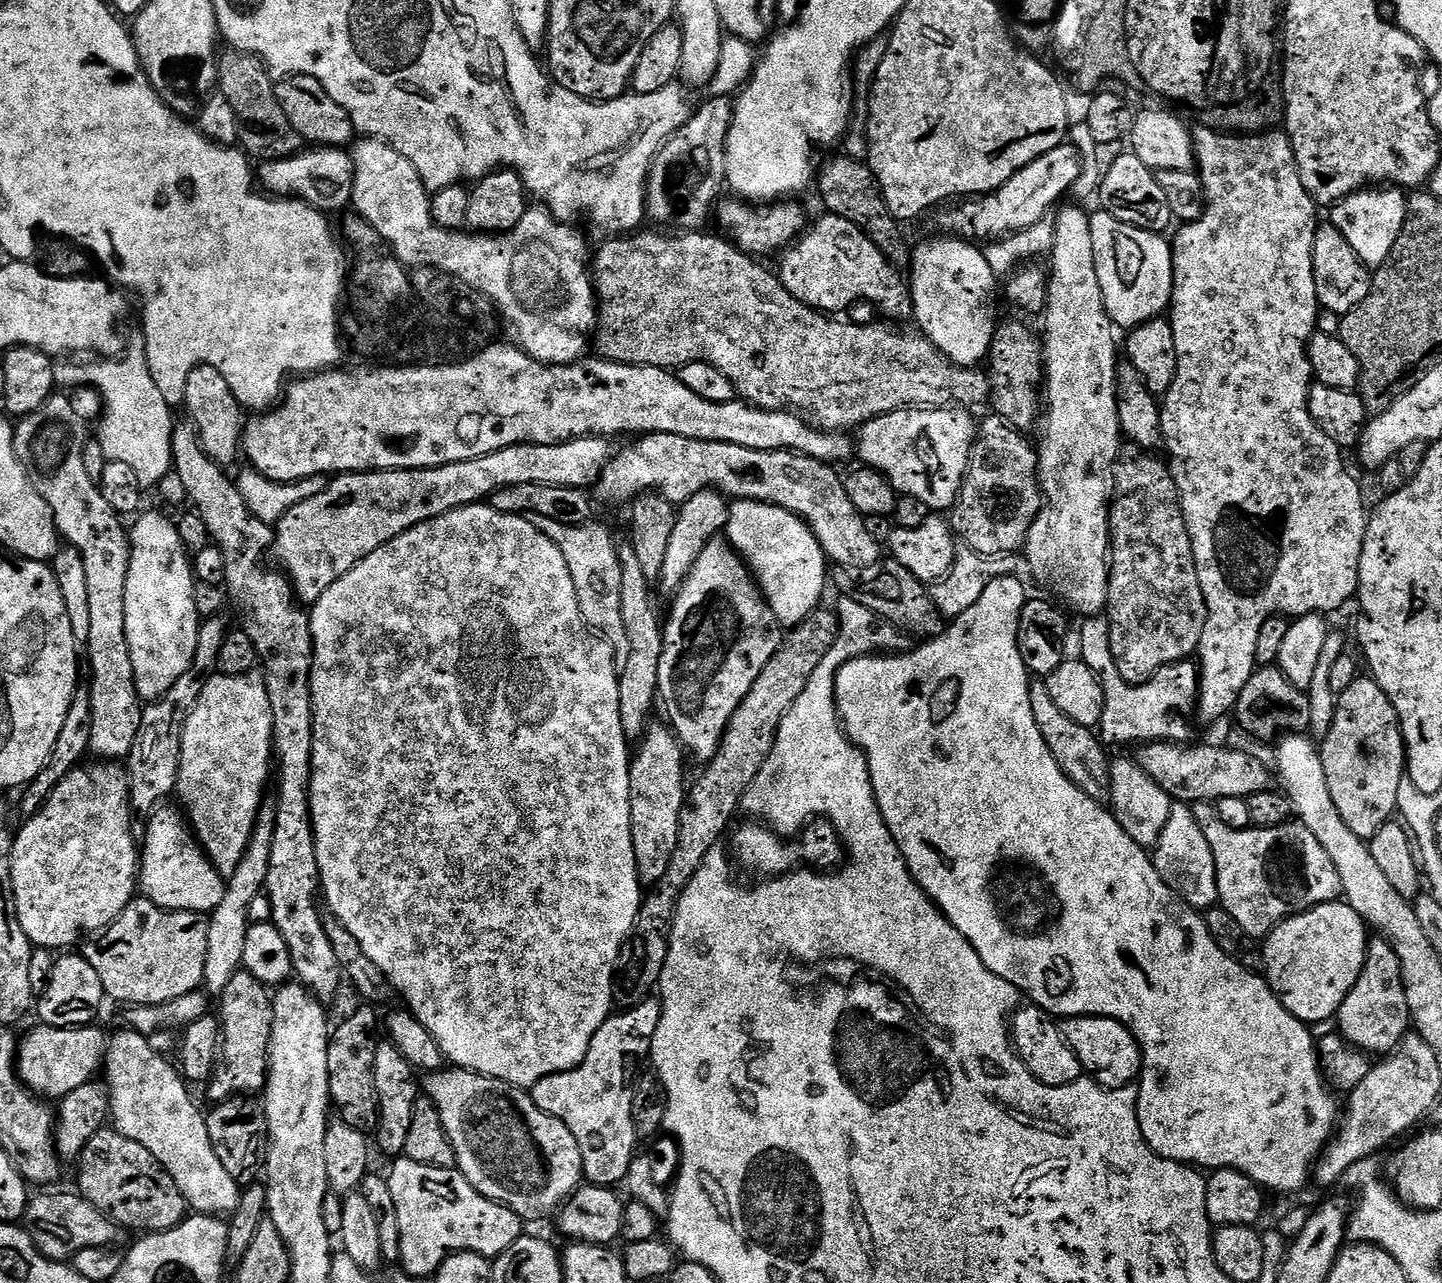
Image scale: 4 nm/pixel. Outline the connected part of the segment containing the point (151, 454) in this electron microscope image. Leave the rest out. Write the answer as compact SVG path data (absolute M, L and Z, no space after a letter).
M136 338L129 344L127 341L119 358L96 363L100 364L78 369L75 383L91 386L102 401L98 432L100 428L100 452L105 456L103 459L108 462L124 462L130 466L138 476L141 489L148 490L155 484L157 487L169 476L172 467L174 410L166 398L162 398L158 386L154 386L154 378L150 378L143 339Z

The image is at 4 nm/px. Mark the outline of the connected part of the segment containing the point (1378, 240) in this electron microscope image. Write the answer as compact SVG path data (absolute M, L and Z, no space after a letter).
M1369 186L1363 192L1355 192L1345 200L1331 205L1331 227L1350 246L1360 263L1369 270L1382 267L1386 258L1390 258L1390 250L1394 250L1394 242L1398 242L1398 234L1404 225L1408 213L1406 196L1395 186Z

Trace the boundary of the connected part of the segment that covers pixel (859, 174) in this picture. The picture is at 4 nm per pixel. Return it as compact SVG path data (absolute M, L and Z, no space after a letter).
M828 160L824 169L819 169L818 184L820 180L820 196L829 213L841 216L854 222L864 233L876 243L881 250L888 247L896 240L898 221L888 213L884 204L884 197L880 194L880 186L872 177L872 169L867 163L856 160Z

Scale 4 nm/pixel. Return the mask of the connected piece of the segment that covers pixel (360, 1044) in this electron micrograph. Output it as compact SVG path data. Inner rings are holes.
M362 1006L353 1016L348 1016L340 1025L331 1029L328 1038L328 1095L333 1109L338 1111L339 1119L351 1128L361 1130L375 1129L380 1122L380 1107L373 1090L372 1067L377 1041L372 1040L372 1030L376 1026L376 1012L372 1006Z

